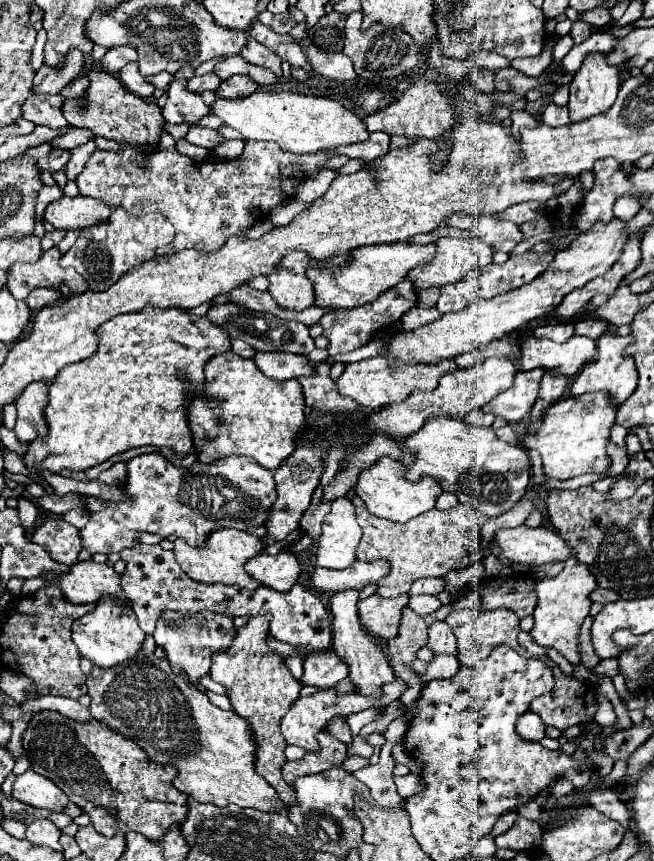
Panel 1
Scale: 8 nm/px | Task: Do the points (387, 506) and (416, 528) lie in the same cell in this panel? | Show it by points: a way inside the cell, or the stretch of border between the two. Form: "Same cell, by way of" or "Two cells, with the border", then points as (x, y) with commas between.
Two cells, with the border (361, 498), (373, 515), (376, 515), (378, 518), (398, 521), (399, 523), (406, 523), (417, 517), (417, 515), (426, 513), (434, 508)

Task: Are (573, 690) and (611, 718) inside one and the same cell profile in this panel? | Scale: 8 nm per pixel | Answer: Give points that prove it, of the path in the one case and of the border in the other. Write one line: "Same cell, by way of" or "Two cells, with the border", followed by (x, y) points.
Two cells, with the border (594, 721), (596, 714), (598, 714), (599, 707), (599, 705), (597, 704), (597, 689)

